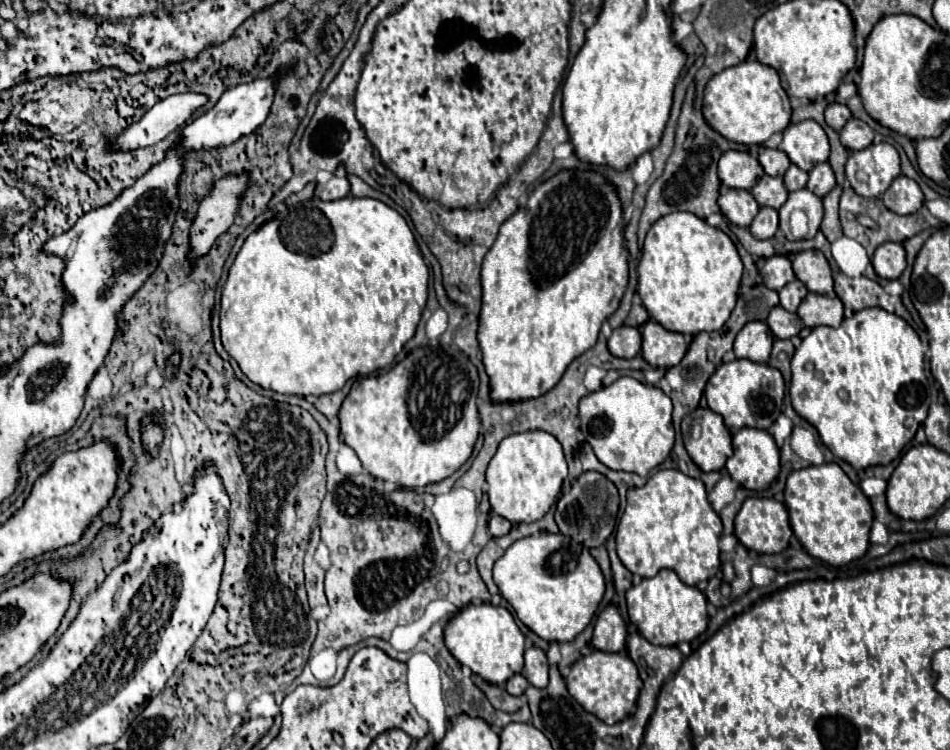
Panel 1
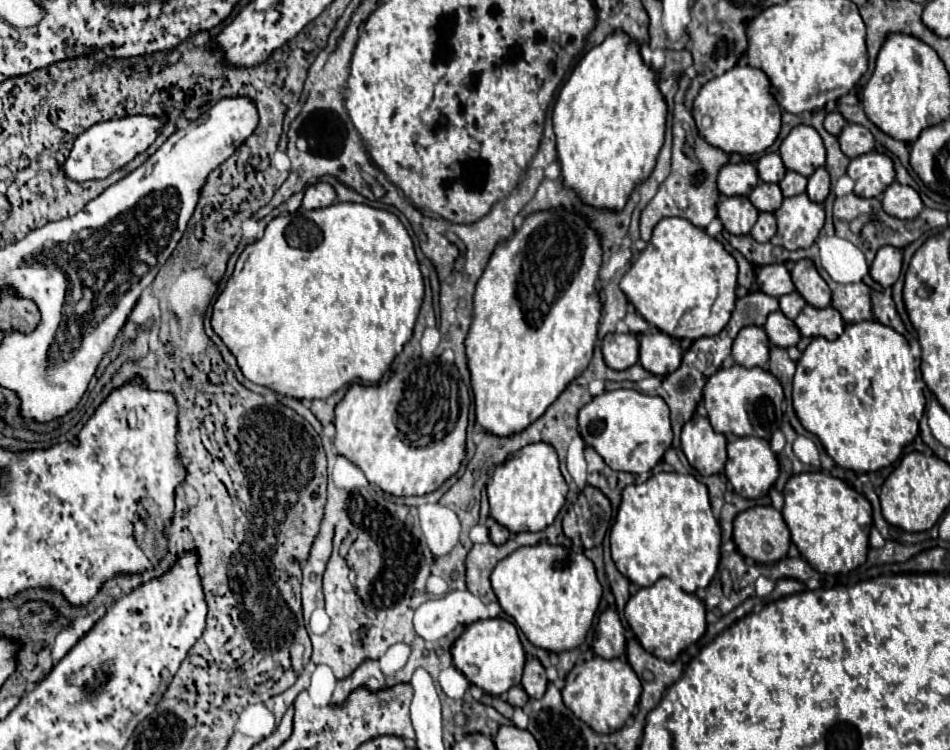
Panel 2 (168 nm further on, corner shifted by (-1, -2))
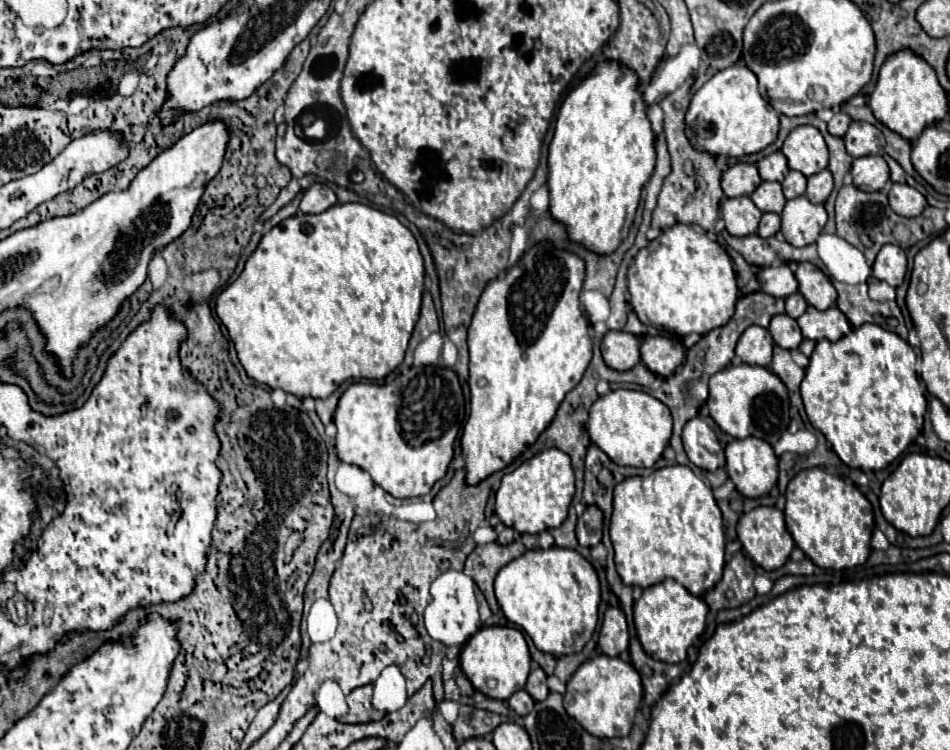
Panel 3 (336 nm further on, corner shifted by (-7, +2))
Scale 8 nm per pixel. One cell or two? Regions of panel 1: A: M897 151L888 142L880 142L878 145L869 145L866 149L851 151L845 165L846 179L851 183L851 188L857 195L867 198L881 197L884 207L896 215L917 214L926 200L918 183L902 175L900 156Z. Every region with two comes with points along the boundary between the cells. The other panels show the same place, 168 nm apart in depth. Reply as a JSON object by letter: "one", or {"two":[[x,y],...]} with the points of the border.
{"A":{"two":[[901,174],[889,185],[881,196]]}}

